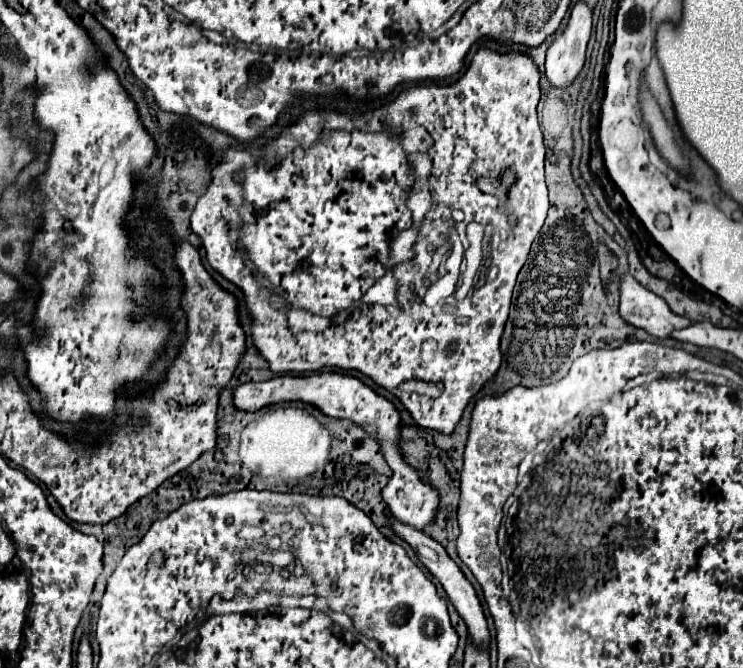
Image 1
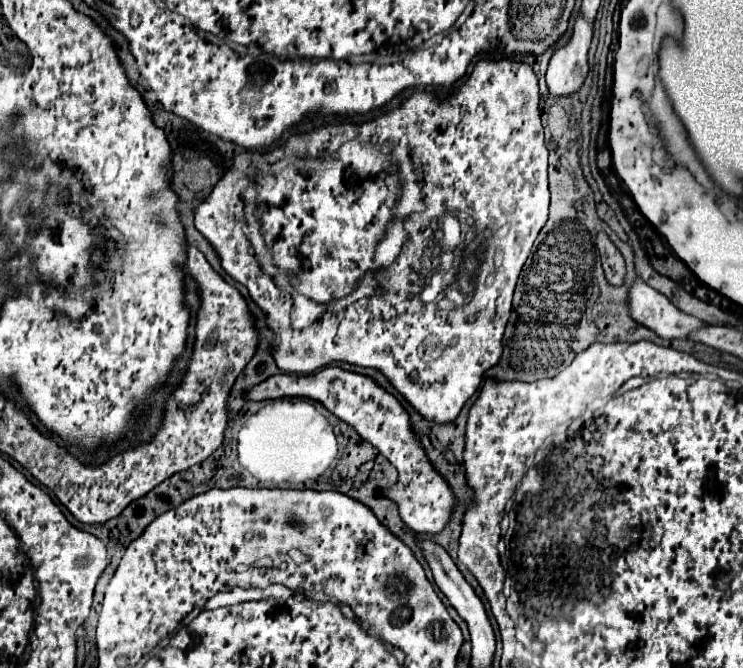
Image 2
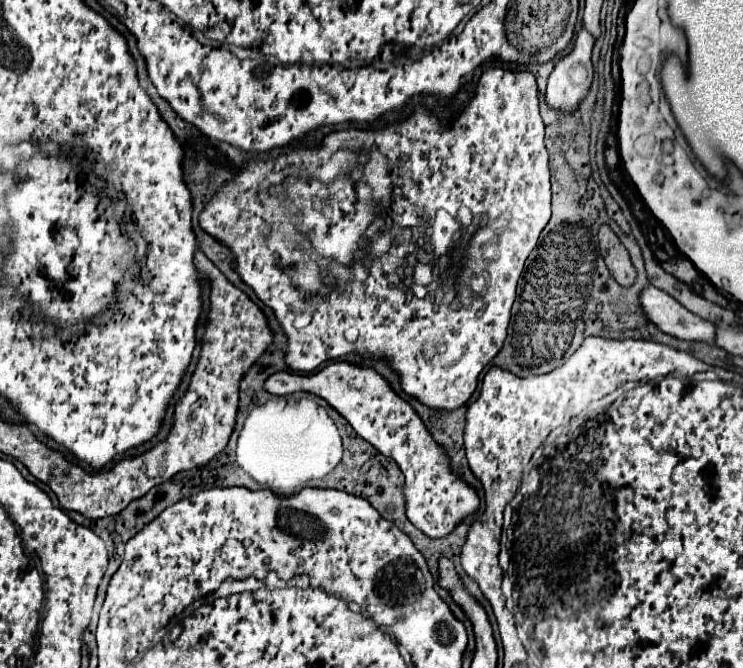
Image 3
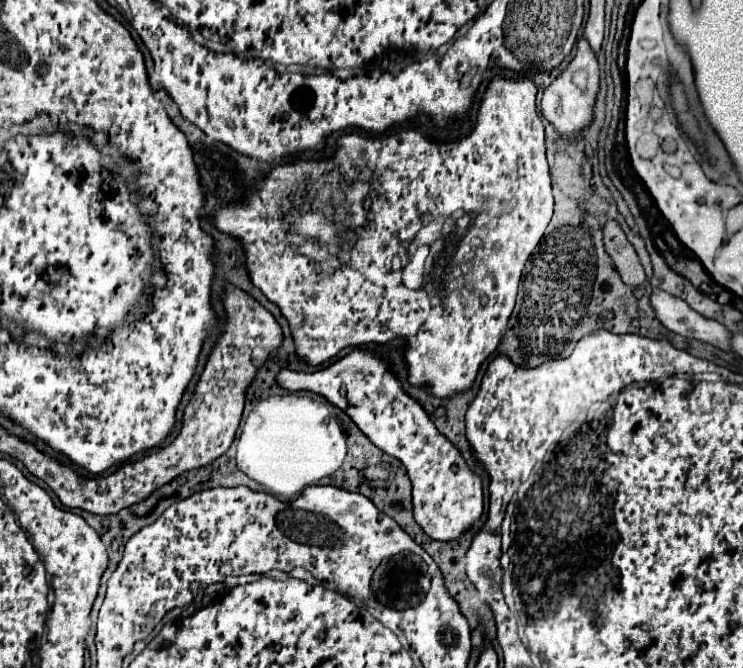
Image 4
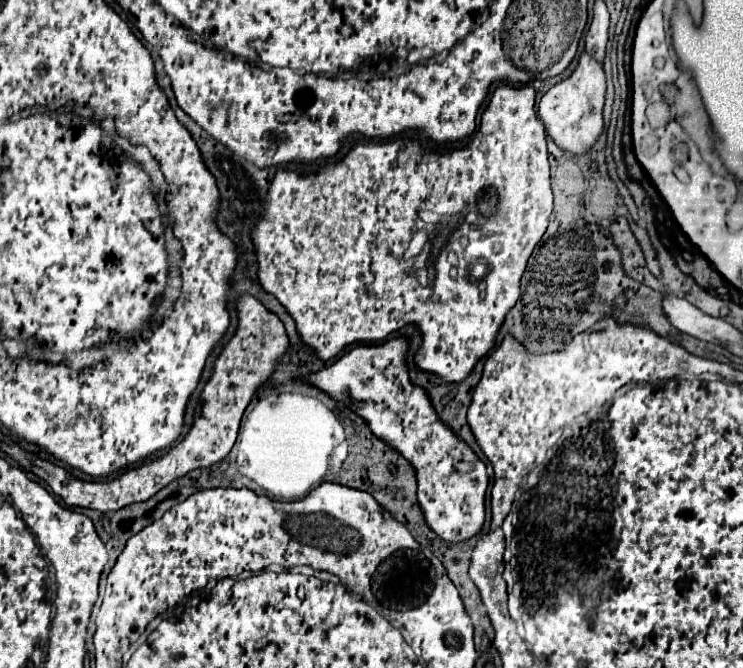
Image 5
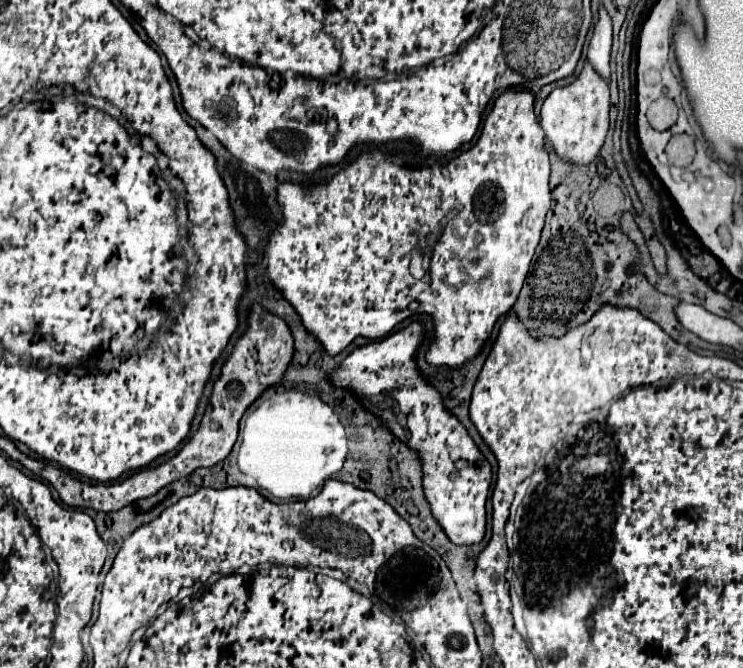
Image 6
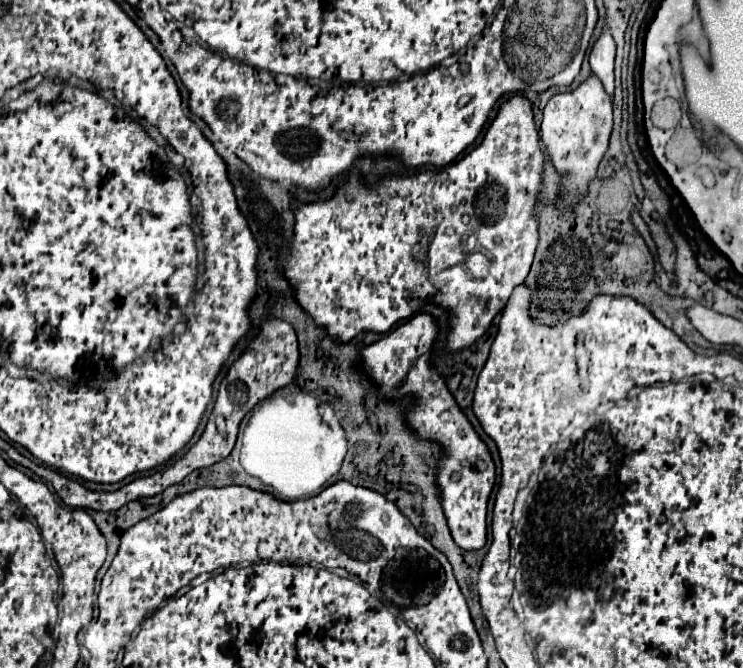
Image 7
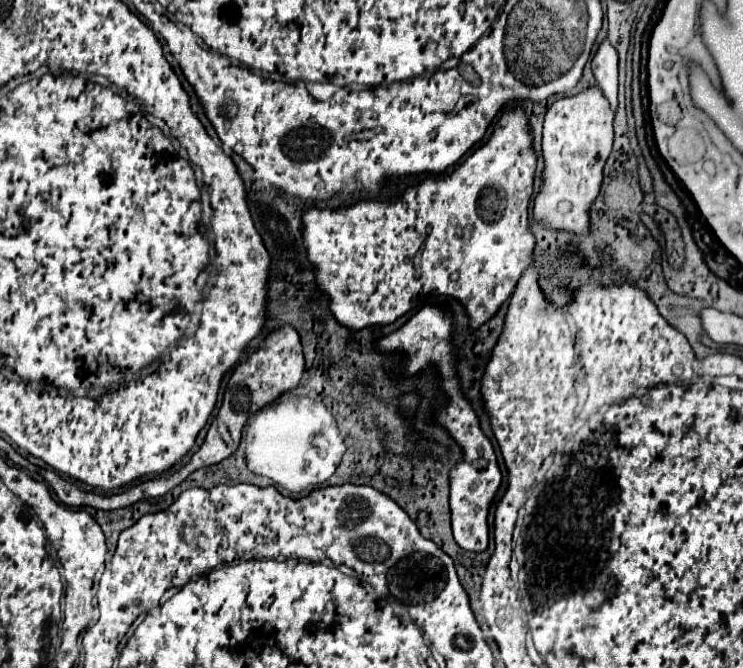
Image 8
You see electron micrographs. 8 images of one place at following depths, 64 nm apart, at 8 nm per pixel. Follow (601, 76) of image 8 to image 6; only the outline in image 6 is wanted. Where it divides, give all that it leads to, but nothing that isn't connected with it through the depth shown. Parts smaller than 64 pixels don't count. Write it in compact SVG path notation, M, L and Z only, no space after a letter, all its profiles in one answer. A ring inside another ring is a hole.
M600 8L600 20L594 28L594 36L588 46L588 62L610 84L610 52L612 52L612 24L604 8Z

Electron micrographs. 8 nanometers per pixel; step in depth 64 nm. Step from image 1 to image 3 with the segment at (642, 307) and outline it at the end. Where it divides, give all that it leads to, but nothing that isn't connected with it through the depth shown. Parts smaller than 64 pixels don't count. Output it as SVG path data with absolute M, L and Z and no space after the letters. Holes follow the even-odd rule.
M654 286L644 288L642 306L648 320L652 320L662 332L670 336L682 340L702 340L708 344L716 342L716 324L692 314L670 294Z

